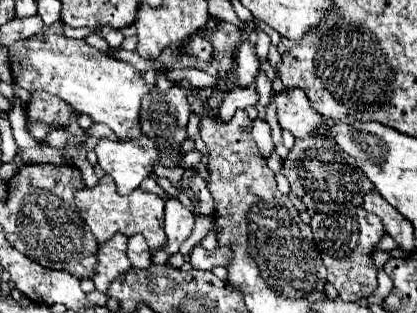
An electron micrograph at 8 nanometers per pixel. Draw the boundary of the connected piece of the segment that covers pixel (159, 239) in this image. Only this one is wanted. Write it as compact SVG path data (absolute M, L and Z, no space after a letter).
M103 177L99 179L99 183L95 187L83 187L75 193L75 203L85 219L85 223L89 225L91 233L95 235L95 239L99 243L107 241L109 237L113 237L115 233L123 233L127 237L135 235L135 233L141 233L145 235L147 239L147 245L157 251L165 245L167 237L165 237L165 231L163 231L163 199L153 195L153 193L147 193L143 189L135 189L131 195L127 197L121 197L115 189L115 183L111 181L111 177Z

